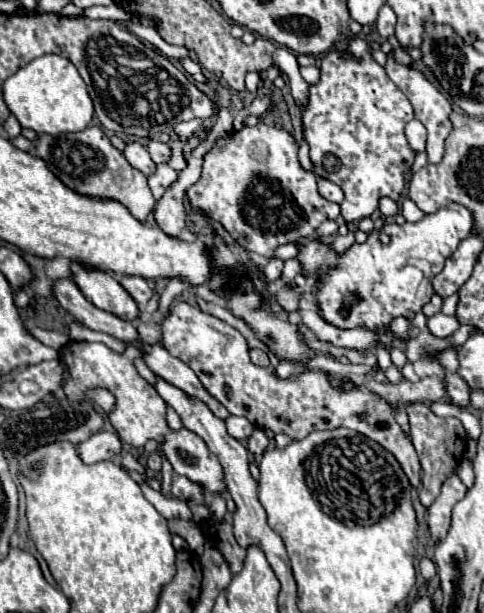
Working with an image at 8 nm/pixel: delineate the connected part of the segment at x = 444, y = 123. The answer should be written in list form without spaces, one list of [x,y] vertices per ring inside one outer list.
[[[388,52],[386,54],[386,72],[390,76],[390,80],[408,96],[408,100],[414,106],[414,118],[420,120],[426,130],[428,130],[428,140],[426,140],[426,156],[428,156],[428,164],[438,164],[444,158],[444,140],[448,138],[450,130],[452,130],[452,122],[450,122],[450,114],[452,114],[452,104],[450,100],[436,88],[436,84],[426,78],[426,74],[418,72],[416,68],[404,66],[400,62],[394,60],[394,54]]]

